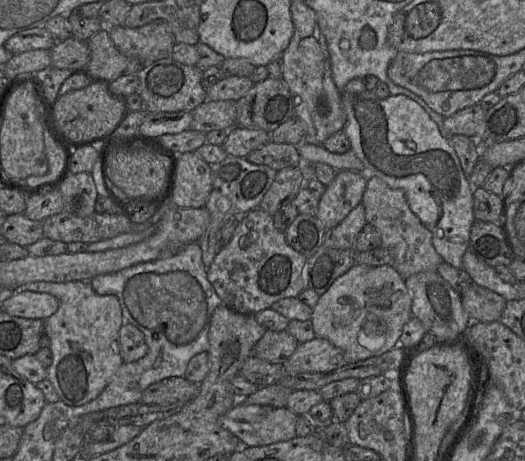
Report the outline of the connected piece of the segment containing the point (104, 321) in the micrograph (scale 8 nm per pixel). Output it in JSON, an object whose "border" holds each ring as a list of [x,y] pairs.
{"border":[[[37,281],[27,283],[22,289],[48,293],[59,301],[58,310],[44,320],[44,333],[50,340],[52,353],[46,379],[53,385],[60,401],[80,406],[95,399],[124,362],[119,348],[123,317],[118,298],[97,294],[89,281]]]}

